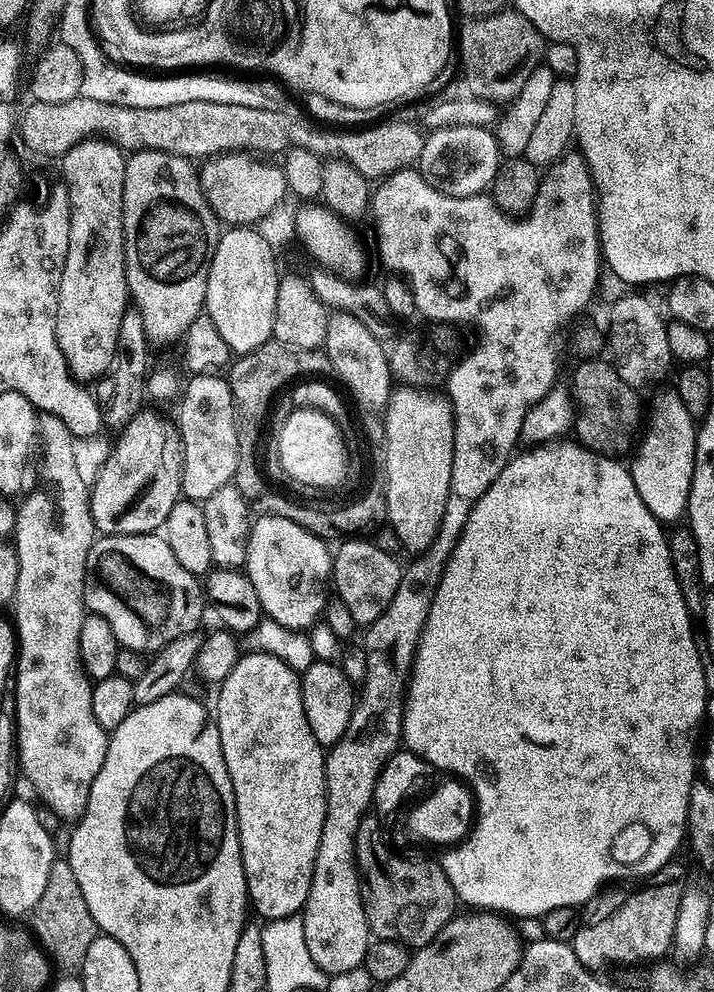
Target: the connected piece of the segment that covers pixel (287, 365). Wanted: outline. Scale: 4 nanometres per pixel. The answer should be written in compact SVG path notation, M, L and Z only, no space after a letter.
M269 342L258 346L252 352L243 353L239 358L231 361L232 373L227 373L226 379L228 385L232 387L232 397L236 403L236 419L238 421L236 429L240 443L240 457L234 480L246 498L251 497L253 495L252 488L256 488L260 484L260 460L256 457L256 447L260 444L260 431L264 428L268 407L271 406L276 392L282 391L284 387L287 389L297 378L307 377L311 373L308 371L312 368L312 356L313 353L308 350L287 348L284 344Z

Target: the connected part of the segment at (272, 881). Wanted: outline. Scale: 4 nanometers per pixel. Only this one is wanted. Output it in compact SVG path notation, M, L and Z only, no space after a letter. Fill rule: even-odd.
M249 652L237 659L234 670L218 686L214 719L234 786L236 821L240 831L240 853L246 874L248 902L261 921L295 916L310 894L322 822L326 822L325 749L314 738L302 706L301 677L286 662L270 654Z

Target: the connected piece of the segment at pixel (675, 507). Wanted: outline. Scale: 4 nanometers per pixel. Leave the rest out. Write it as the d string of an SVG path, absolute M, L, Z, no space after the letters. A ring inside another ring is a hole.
M668 386L653 398L652 409L646 412L646 427L631 457L630 471L638 498L646 502L646 510L650 510L658 521L676 520L679 516L681 519L688 511L697 431L697 421L687 412L686 406L682 406L682 398L676 393L675 387Z

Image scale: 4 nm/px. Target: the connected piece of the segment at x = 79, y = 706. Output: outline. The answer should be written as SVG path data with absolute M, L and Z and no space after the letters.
M44 414L38 420L38 440L48 453L44 456L44 461L40 464L40 489L37 492L29 491L23 497L24 505L19 505L16 513L16 530L14 533L14 547L18 558L18 582L16 583L16 595L14 597L14 609L16 608L16 620L14 627L18 637L18 655L14 661L14 688L16 684L16 712L14 711L14 740L19 743L24 740L24 752L18 756L18 768L24 771L24 776L28 779L27 783L31 787L37 787L43 793L44 799L52 804L55 817L62 816L69 822L75 821L83 816L84 807L90 798L90 786L94 786L94 778L98 778L98 770L102 770L102 762L106 758L108 749L109 729L98 726L98 718L94 718L92 709L92 686L93 681L84 673L84 664L80 660L78 650L78 634L82 634L82 622L86 615L84 606L84 575L86 574L86 562L98 533L96 523L92 520L92 502L90 499L90 484L80 472L75 472L76 468L76 448L73 443L74 437L69 432L66 422L62 418Z

